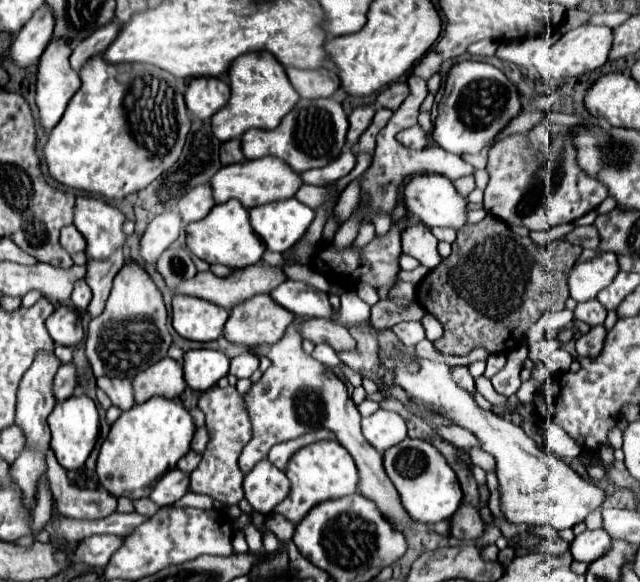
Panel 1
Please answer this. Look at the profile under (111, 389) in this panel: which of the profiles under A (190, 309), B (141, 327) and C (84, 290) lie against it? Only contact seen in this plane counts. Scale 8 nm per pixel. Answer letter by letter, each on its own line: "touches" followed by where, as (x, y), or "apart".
A: apart
B: touches (114, 377)
C: apart

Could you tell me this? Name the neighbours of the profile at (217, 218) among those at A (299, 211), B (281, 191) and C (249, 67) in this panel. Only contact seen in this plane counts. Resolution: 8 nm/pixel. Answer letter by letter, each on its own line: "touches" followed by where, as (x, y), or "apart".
A: touches (255, 231)
B: touches (235, 199)
C: apart

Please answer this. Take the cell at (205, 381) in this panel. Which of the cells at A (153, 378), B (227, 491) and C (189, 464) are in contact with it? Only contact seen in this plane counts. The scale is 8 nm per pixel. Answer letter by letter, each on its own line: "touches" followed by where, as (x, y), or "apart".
A: touches (183, 377)
B: touches (209, 389)
C: apart

